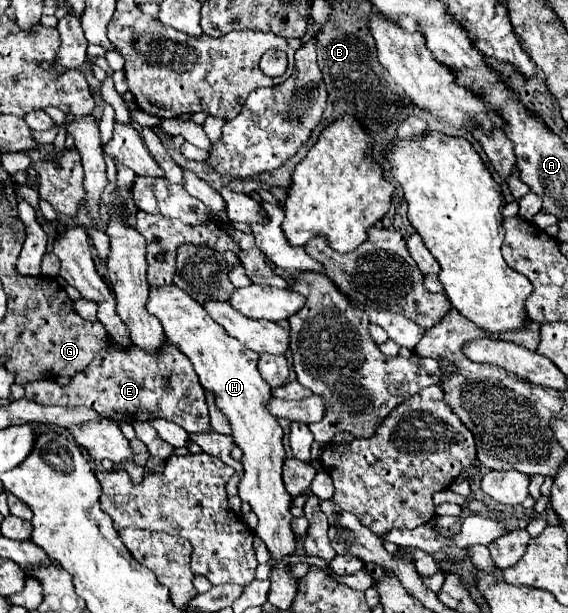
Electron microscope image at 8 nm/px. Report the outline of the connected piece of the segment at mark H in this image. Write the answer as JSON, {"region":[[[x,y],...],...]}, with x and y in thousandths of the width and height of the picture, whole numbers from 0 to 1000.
{"region":[[[310,465],[264,468],[264,488],[257,498],[261,511],[275,514],[289,533],[296,556],[317,566],[317,573],[338,589],[342,605],[352,615],[352,628],[377,644],[380,664],[398,677],[408,697],[412,723],[426,732],[430,775],[419,788],[419,811],[433,817],[454,840],[454,856],[447,869],[468,886],[479,912],[500,912],[514,905],[521,873],[511,860],[514,811],[496,788],[500,729],[496,729],[496,697],[468,661],[479,651],[475,628],[461,618],[454,605],[454,576],[444,576],[405,550],[391,530],[384,530],[356,498],[349,498],[331,478]]]}

